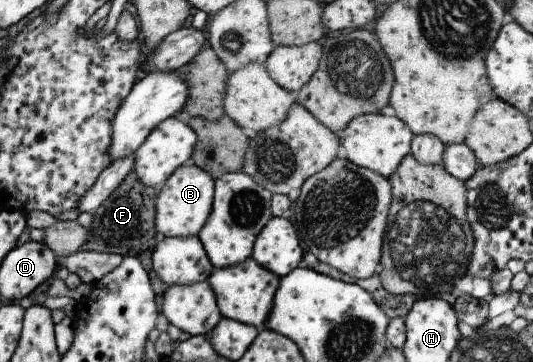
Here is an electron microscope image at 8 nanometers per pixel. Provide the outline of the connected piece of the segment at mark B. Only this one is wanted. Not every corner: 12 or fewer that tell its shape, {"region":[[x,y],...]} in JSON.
{"region":[[193,163],[157,189],[155,231],[195,236],[214,180]]}

